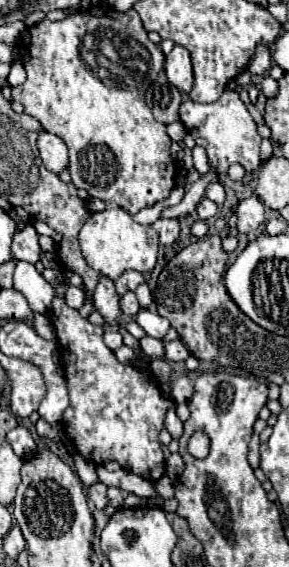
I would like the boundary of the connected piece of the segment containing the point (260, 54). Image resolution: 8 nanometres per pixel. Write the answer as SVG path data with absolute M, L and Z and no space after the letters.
M259 45L256 48L255 55L253 55L253 59L251 59L251 63L249 63L249 73L261 77L271 69L271 62L269 49L264 45Z

